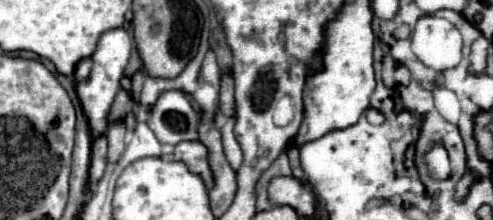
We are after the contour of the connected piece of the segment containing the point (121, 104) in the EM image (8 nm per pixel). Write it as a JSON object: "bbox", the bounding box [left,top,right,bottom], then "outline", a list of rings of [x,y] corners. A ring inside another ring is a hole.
{"bbox":[109,89,135,121],"outline":[[[121,89],[121,91],[117,93],[117,97],[115,97],[115,101],[113,101],[113,109],[111,109],[109,119],[111,119],[111,121],[115,121],[117,117],[125,119],[125,115],[133,109],[133,105],[135,105],[135,101],[133,101],[131,93],[125,91],[125,89]]]}

